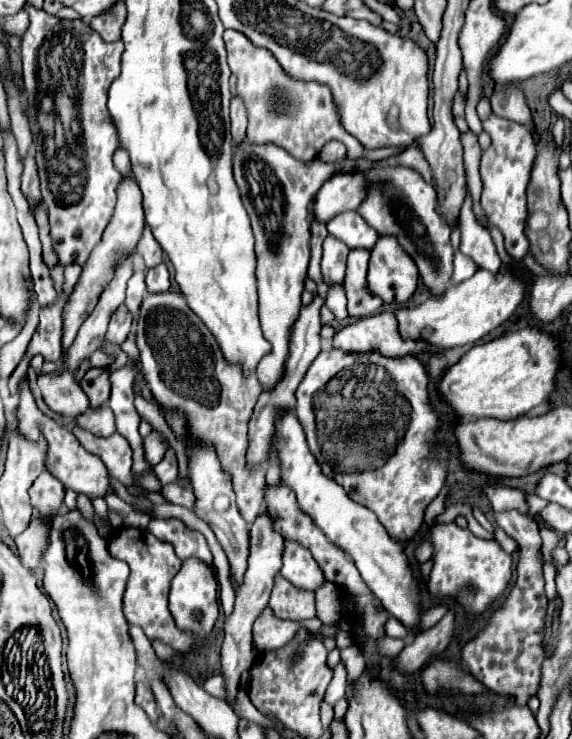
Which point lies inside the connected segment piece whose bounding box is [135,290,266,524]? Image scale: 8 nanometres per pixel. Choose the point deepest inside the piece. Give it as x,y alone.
182,363

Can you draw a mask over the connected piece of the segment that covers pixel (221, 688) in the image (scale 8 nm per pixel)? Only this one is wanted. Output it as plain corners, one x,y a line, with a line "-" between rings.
207,676
205,682
203,682
203,688
205,688
211,696
225,700
225,678
223,678
223,676

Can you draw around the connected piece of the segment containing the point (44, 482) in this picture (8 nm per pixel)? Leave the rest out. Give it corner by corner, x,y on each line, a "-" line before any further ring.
43,472
31,486
29,490
31,496
31,504
33,508
37,508
41,514
51,514
57,512
63,504
63,496
65,496
65,486
61,484
61,480
57,480
55,476
51,476
49,472

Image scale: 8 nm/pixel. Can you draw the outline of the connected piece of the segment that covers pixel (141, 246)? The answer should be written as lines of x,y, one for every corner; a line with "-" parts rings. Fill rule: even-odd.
143,232
141,242
137,242
137,254
143,258
147,268
153,268
163,262
163,250
151,232

